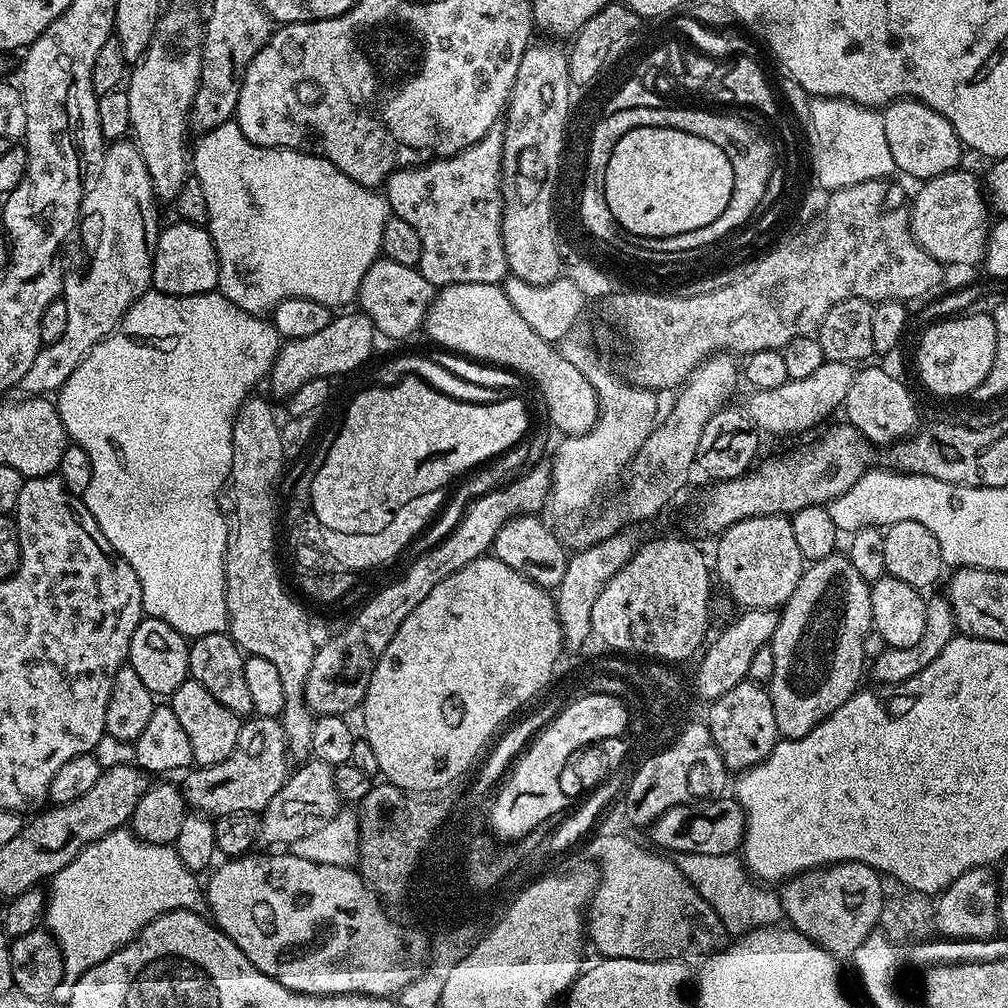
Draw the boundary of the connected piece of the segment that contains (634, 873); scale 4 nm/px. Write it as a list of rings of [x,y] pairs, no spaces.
[[[600,836],[593,842],[592,856],[600,867],[600,885],[597,888],[595,885],[590,896],[592,916],[590,912],[586,936],[591,947],[593,944],[604,958],[639,960],[674,960],[687,957],[687,952],[711,954],[717,951],[726,940],[726,931],[718,914],[667,855],[651,851],[647,852],[642,845],[624,836]]]

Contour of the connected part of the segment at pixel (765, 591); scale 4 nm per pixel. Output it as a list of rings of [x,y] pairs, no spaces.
[[[787,515],[755,516],[731,524],[725,532],[719,533],[716,544],[716,564],[714,560],[714,576],[724,583],[724,588],[741,604],[740,608],[747,609],[779,609],[794,594],[798,582],[802,578],[806,561],[802,550],[794,539],[794,528]]]

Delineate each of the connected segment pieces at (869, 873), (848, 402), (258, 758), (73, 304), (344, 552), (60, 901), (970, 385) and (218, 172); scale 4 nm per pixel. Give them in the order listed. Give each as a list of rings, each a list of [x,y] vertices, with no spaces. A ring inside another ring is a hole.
[[[849,860],[800,872],[796,876],[785,879],[782,884],[784,889],[779,889],[778,895],[783,919],[796,931],[801,932],[806,938],[810,938],[820,948],[832,953],[833,956],[837,958],[851,957],[878,922],[880,911],[883,908],[881,879],[881,873],[877,872],[875,868]]]
[[[870,365],[861,367],[853,375],[842,412],[846,414],[845,421],[858,429],[864,439],[874,446],[891,446],[917,431],[920,424],[918,412],[907,388],[896,377],[882,368]]]
[[[271,716],[245,719],[230,758],[214,766],[193,767],[187,773],[189,776],[182,783],[185,805],[209,818],[239,812],[259,814],[287,782],[290,775],[288,764],[290,757],[279,719]]]
[[[125,138],[123,140],[114,140],[114,141],[111,141],[111,143],[107,145],[107,147],[108,149],[105,150],[104,157],[102,157],[100,160],[100,173],[97,174],[96,181],[94,181],[93,184],[91,181],[91,183],[87,185],[86,191],[84,193],[84,197],[82,198],[82,202],[80,203],[80,219],[78,221],[78,237],[80,236],[81,242],[84,243],[85,250],[88,251],[88,269],[86,269],[85,272],[81,274],[81,276],[65,275],[62,280],[62,299],[64,301],[64,305],[66,306],[66,330],[62,334],[62,338],[58,338],[57,340],[55,340],[55,342],[53,342],[53,344],[44,344],[43,347],[41,347],[40,352],[34,358],[34,366],[30,366],[30,370],[26,370],[26,374],[23,376],[22,379],[20,379],[20,382],[18,385],[19,391],[21,390],[24,391],[21,393],[27,394],[29,397],[32,397],[32,398],[40,398],[40,397],[43,397],[45,394],[59,393],[60,387],[62,387],[62,385],[64,385],[64,383],[66,382],[66,378],[70,378],[70,374],[74,374],[74,370],[78,370],[78,366],[80,365],[80,363],[82,363],[82,361],[84,360],[84,357],[87,356],[88,351],[91,350],[91,348],[93,348],[94,346],[98,346],[102,341],[105,340],[106,337],[112,335],[113,332],[117,331],[117,329],[119,329],[119,326],[120,326],[120,320],[128,312],[129,306],[136,299],[144,295],[145,292],[149,291],[149,289],[152,288],[152,254],[153,254],[154,248],[153,248],[153,245],[150,243],[150,236],[148,240],[148,228],[146,225],[144,225],[144,216],[150,215],[152,212],[152,204],[155,205],[157,203],[156,194],[155,192],[152,191],[152,179],[150,178],[150,174],[148,173],[148,170],[146,168],[146,162],[142,158],[142,154],[140,153],[139,150],[136,149],[136,145],[135,143],[133,143],[131,139]]]
[[[445,481],[445,486],[438,486],[437,489],[411,497],[405,505],[395,508],[394,514],[390,514],[390,519],[383,527],[373,532],[359,530],[349,532],[345,529],[330,528],[330,535],[327,536],[328,548],[332,548],[332,552],[336,552],[340,560],[344,560],[344,564],[371,564],[374,570],[379,569],[382,564],[394,559],[412,539],[413,543],[427,529],[440,509],[444,507],[453,484],[453,481]]]
[[[127,827],[106,834],[95,844],[87,844],[62,871],[51,877],[52,893],[49,891],[46,896],[46,928],[62,950],[64,984],[76,984],[86,970],[108,960],[119,948],[125,948],[150,921],[162,914],[195,909],[202,900],[202,884],[196,880],[199,880],[197,873],[182,863],[175,847],[145,844]]]
[[[976,312],[971,314],[954,315],[951,318],[940,318],[937,324],[932,324],[920,336],[920,345],[916,348],[916,368],[920,371],[920,380],[932,392],[937,392],[940,396],[965,396],[967,397],[982,382],[982,378],[986,378],[986,374],[990,374],[990,366],[994,366],[994,322],[991,315]]]
[[[229,122],[218,126],[214,130],[203,133],[197,146],[194,146],[194,176],[202,182],[202,190],[206,194],[206,206],[208,207],[208,233],[218,254],[220,263],[220,283],[218,291],[225,296],[234,306],[238,306],[247,312],[268,314],[276,309],[284,300],[299,298],[301,300],[315,300],[331,310],[340,310],[343,304],[348,304],[357,299],[360,294],[360,283],[366,274],[366,270],[381,255],[380,243],[382,242],[382,230],[384,224],[390,219],[390,209],[387,199],[379,191],[369,190],[360,184],[355,184],[346,174],[342,174],[324,159],[322,156],[314,156],[307,152],[296,152],[292,148],[263,148],[252,144],[242,134],[240,127]]]

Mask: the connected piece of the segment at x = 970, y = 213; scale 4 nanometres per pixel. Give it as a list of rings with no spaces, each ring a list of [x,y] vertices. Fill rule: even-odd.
[[[953,170],[923,181],[916,201],[910,204],[912,237],[928,256],[945,266],[972,264],[975,260],[977,263],[983,257],[988,242],[990,208],[986,203],[985,189],[981,181],[980,184],[976,181],[974,173],[964,171]]]

